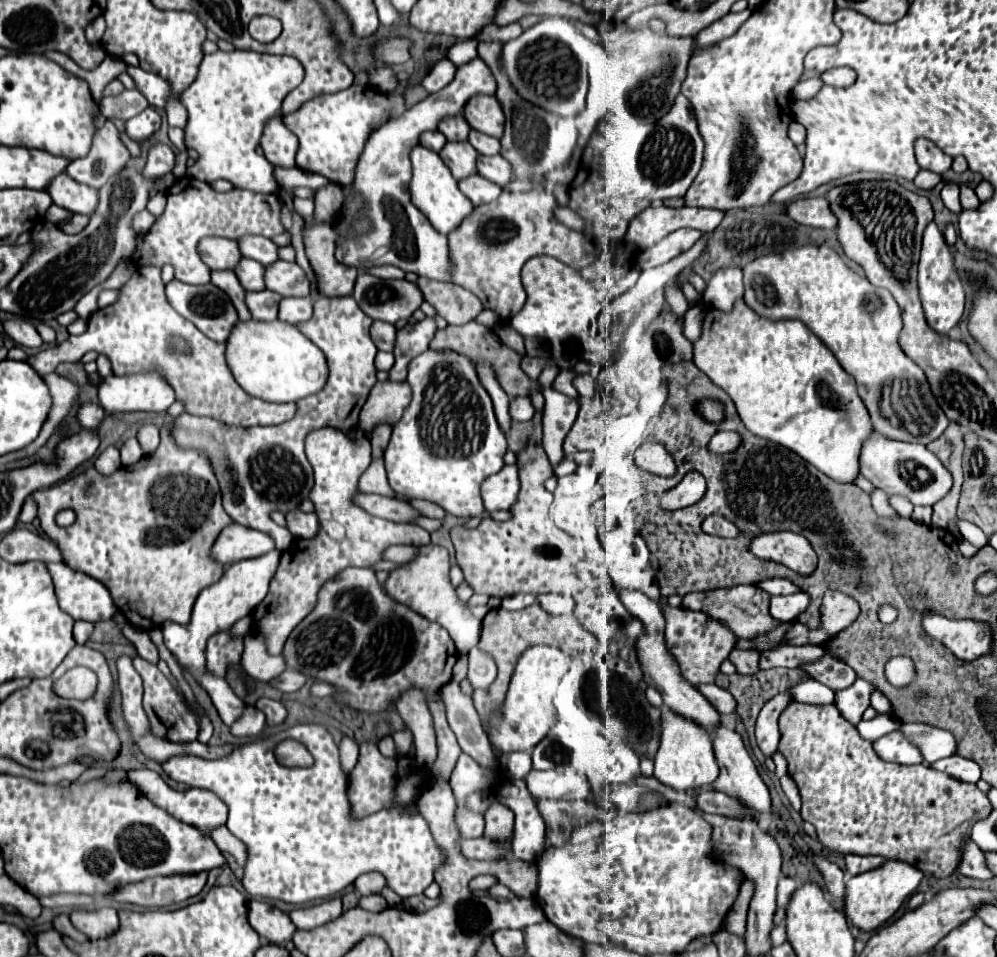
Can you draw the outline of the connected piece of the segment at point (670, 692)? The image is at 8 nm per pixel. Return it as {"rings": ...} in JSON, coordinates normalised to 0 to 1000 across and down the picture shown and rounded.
{"rings":[[[646,658],[644,665],[638,669],[638,679],[642,679],[642,698],[644,698],[646,713],[664,725],[666,736],[672,742],[676,742],[696,754],[702,754],[710,765],[714,765],[714,759],[718,759],[718,754],[722,754],[722,746],[714,736],[708,734],[708,729],[694,715],[686,713],[686,706],[682,704],[682,696],[678,696],[678,690],[674,688],[674,683],[670,683],[670,679],[666,679],[666,662],[650,662]]]}

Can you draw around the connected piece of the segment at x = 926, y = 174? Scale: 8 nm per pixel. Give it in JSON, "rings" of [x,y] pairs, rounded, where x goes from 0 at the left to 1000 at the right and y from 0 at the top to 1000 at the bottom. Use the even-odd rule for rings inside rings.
{"rings":[[[923,178],[921,184],[917,186],[917,192],[919,192],[919,196],[923,196],[923,199],[935,199],[943,188],[945,188],[943,182],[937,182],[937,180],[933,180],[933,178]]]}

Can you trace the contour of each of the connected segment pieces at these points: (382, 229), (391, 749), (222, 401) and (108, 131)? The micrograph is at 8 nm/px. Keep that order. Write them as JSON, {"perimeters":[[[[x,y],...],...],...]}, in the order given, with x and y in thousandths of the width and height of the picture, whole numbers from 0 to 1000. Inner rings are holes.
{"perimeters":[[[[475,61],[473,65],[457,73],[455,84],[445,94],[431,98],[427,104],[415,109],[403,121],[393,123],[389,130],[381,132],[377,140],[369,144],[367,155],[357,173],[357,186],[353,192],[357,196],[357,205],[349,211],[349,224],[355,224],[363,215],[361,211],[357,211],[357,207],[367,209],[369,211],[367,224],[373,228],[375,240],[373,245],[365,245],[349,253],[345,251],[337,259],[337,270],[343,276],[357,280],[391,276],[403,280],[405,284],[415,284],[419,288],[427,288],[433,293],[451,295],[455,274],[449,261],[449,249],[439,245],[429,232],[429,228],[411,211],[411,203],[407,194],[411,190],[409,161],[415,153],[419,153],[419,144],[423,138],[437,136],[441,125],[445,123],[461,121],[473,100],[479,98],[495,100],[495,96],[497,96],[497,84],[493,82],[493,75],[481,61]]],[[[387,769],[387,771],[383,771],[381,773],[381,777],[379,777],[379,782],[381,782],[381,786],[387,790],[387,792],[399,792],[399,786],[397,786],[397,777],[395,777],[395,773],[393,773],[393,769]]],[[[146,278],[134,284],[134,288],[122,299],[120,311],[96,324],[88,334],[88,345],[80,351],[70,351],[60,362],[42,366],[28,374],[28,380],[40,391],[50,391],[60,378],[78,378],[88,366],[96,366],[108,372],[112,389],[116,393],[136,391],[150,385],[162,385],[169,401],[177,410],[177,418],[187,420],[187,431],[197,435],[211,435],[233,445],[275,445],[283,443],[297,433],[297,422],[273,422],[261,416],[249,414],[237,399],[227,380],[227,362],[205,351],[191,334],[183,332],[166,313],[164,297],[160,293],[160,280]],[[171,353],[183,353],[193,364],[185,370],[171,364]]],[[[106,127],[104,134],[100,134],[94,140],[94,148],[90,159],[84,165],[72,167],[66,176],[66,182],[74,186],[76,190],[82,190],[92,196],[104,194],[110,184],[114,184],[118,178],[126,173],[130,167],[130,159],[118,144],[118,134],[114,127]]]]}

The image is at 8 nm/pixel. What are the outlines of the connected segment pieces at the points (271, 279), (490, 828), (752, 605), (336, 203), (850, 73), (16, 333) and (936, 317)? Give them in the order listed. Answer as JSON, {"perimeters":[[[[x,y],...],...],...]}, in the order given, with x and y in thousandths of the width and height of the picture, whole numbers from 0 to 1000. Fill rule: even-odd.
{"perimeters":[[[[275,274],[267,280],[265,286],[267,301],[273,305],[287,309],[309,309],[311,307],[311,295],[305,286],[305,282],[297,274]]],[[[495,838],[489,844],[487,855],[487,867],[485,874],[493,878],[512,878],[514,876],[514,863],[516,863],[516,848],[508,844],[502,838]]],[[[758,610],[734,612],[734,614],[720,614],[720,617],[708,619],[708,621],[702,621],[702,619],[688,621],[684,633],[692,635],[692,637],[702,637],[702,639],[730,652],[740,667],[758,667],[758,662],[766,662],[766,658],[774,658],[774,644],[770,642],[770,631],[768,629],[758,629],[758,623],[772,623],[772,621],[762,617]],[[708,623],[716,623],[716,629],[714,631],[704,631],[704,627]]],[[[329,192],[327,196],[317,201],[317,219],[315,219],[315,230],[317,232],[335,232],[337,226],[343,219],[343,194],[339,192]]],[[[837,71],[824,77],[824,86],[826,88],[835,88],[835,90],[853,90],[859,84],[859,75],[855,71]]],[[[8,334],[4,336],[4,345],[6,349],[20,362],[26,362],[26,364],[38,364],[42,359],[42,353],[40,349],[36,347],[36,343],[26,336],[26,334]]],[[[933,232],[926,243],[921,274],[921,305],[933,343],[941,349],[951,349],[951,345],[959,341],[967,328],[967,299],[959,286],[955,265],[937,232]]]]}

